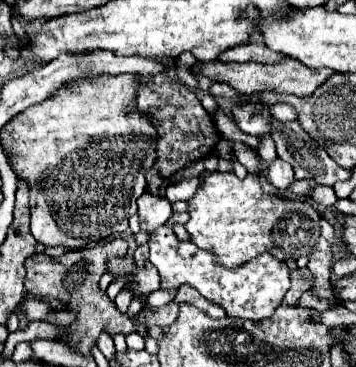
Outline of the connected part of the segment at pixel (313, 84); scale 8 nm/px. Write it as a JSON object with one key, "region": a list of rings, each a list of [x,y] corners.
{"region":[[[285,58],[279,64],[257,64],[257,62],[245,62],[245,64],[223,64],[223,62],[211,62],[211,64],[197,64],[193,70],[205,72],[207,76],[211,76],[211,80],[215,82],[225,82],[231,88],[251,94],[251,92],[265,92],[265,90],[273,90],[277,94],[293,94],[293,96],[311,96],[315,92],[315,88],[319,88],[331,74],[331,68],[309,68],[305,64],[301,64],[299,60],[293,58]]]}

